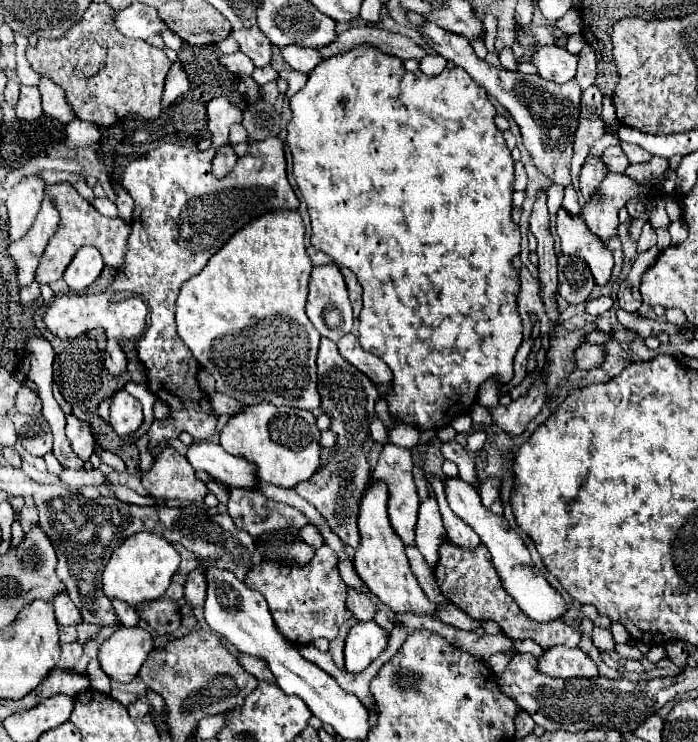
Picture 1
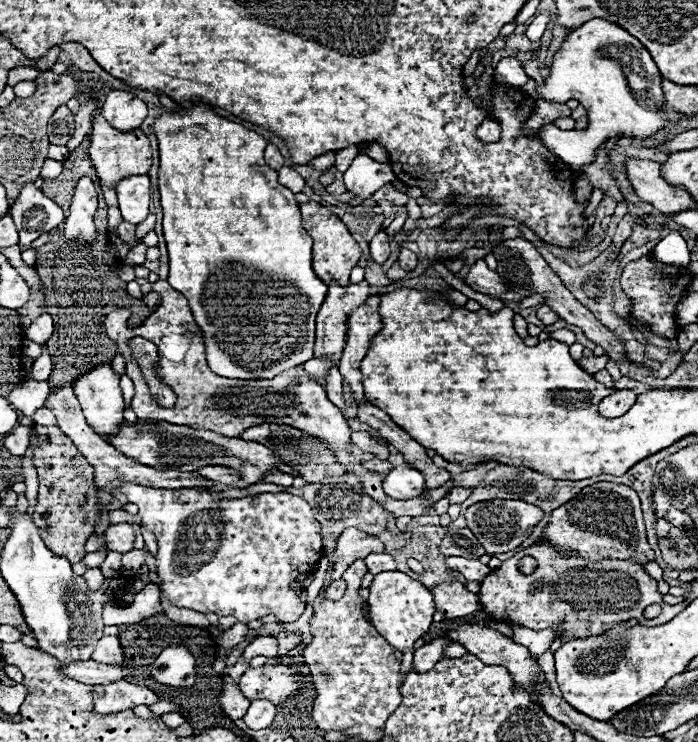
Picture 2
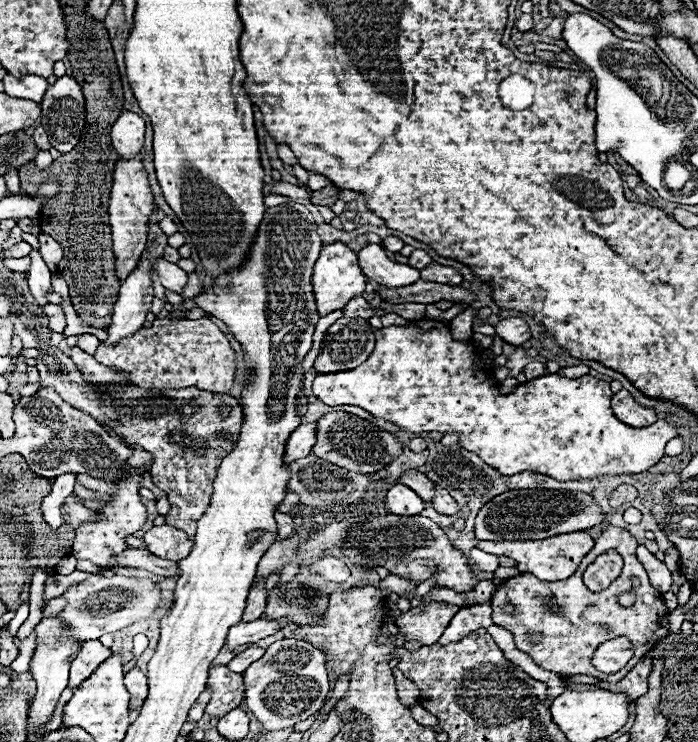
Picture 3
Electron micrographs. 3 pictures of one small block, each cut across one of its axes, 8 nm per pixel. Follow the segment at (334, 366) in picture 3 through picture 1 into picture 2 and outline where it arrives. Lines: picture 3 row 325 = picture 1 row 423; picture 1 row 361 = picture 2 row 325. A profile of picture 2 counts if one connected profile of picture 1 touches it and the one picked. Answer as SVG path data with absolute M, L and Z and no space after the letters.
M338 282L328 284L328 294L316 320L316 356L328 356L334 362L340 360L346 342L346 316L364 304L368 296L370 288L366 282L346 286Z

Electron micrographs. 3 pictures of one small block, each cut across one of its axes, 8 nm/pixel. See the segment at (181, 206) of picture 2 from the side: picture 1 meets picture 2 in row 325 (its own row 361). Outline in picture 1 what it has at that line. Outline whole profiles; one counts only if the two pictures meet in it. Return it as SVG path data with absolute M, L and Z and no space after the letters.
M298 212L266 214L254 224L236 232L204 266L204 270L180 288L176 300L178 336L190 348L202 368L216 380L216 392L250 406L268 402L274 406L292 406L304 410L320 408L316 352L320 334L306 316L306 288L312 262L306 254L304 224Z

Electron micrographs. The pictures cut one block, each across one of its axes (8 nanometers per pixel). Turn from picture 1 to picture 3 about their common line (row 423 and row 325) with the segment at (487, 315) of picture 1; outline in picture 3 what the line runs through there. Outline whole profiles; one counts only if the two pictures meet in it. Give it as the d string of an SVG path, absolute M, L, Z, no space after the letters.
M412 320L406 326L390 326L376 330L376 348L362 362L362 366L346 372L318 374L312 390L318 400L328 406L360 406L376 418L396 424L404 432L442 432L460 434L458 444L478 454L488 466L496 468L502 476L520 472L536 472L560 482L586 480L598 476L638 474L654 466L664 456L664 446L678 436L672 422L658 420L646 428L632 428L620 422L610 408L610 384L594 376L564 378L560 374L546 374L516 386L510 394L500 394L492 370L474 342L458 342L452 338L450 322L442 320Z

